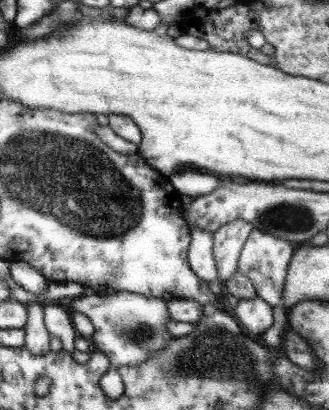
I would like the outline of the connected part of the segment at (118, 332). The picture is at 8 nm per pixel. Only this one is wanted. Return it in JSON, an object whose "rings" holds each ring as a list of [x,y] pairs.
{"rings":[[[120,291],[102,294],[89,292],[68,305],[73,313],[77,311],[88,317],[94,328],[92,345],[108,358],[112,368],[118,370],[124,365],[139,366],[146,361],[146,357],[160,351],[171,339],[166,330],[166,321],[171,319],[165,302],[160,298]]]}

